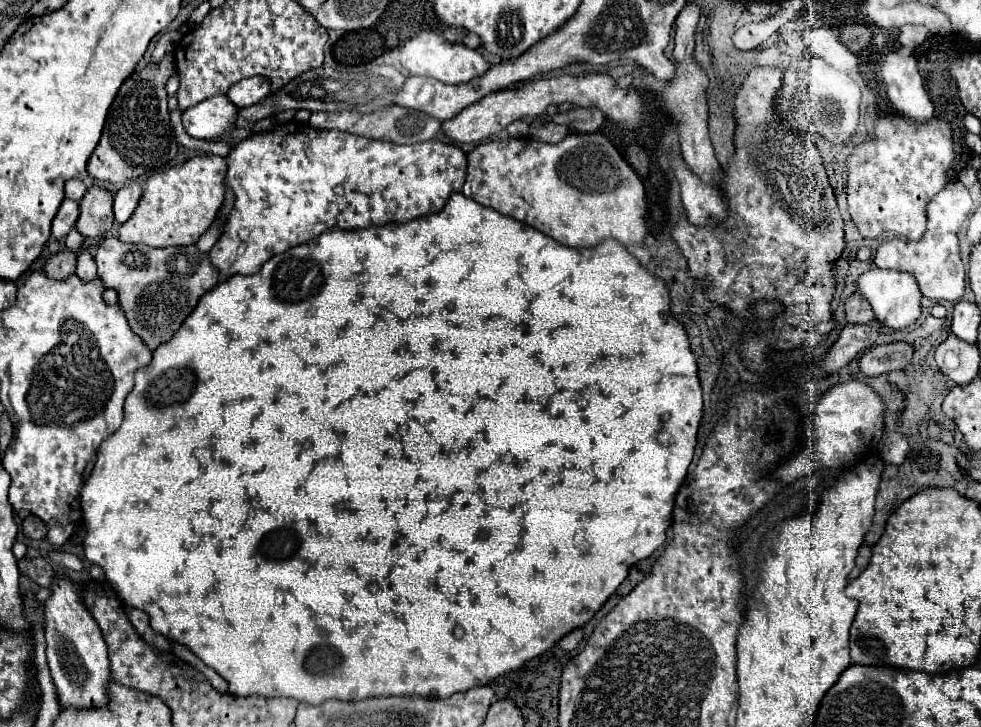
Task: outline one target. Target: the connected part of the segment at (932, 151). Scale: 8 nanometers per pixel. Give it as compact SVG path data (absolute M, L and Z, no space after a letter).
M894 113L880 115L874 121L874 137L854 145L846 157L848 211L860 235L864 239L906 237L906 241L918 241L926 231L926 205L948 183L946 173L952 161L952 127L944 119L914 123Z

